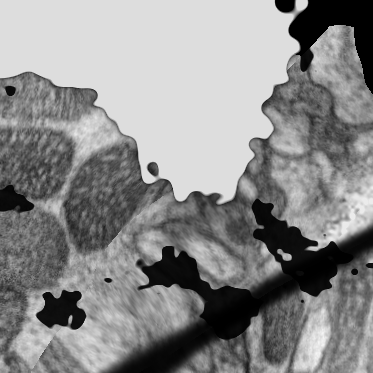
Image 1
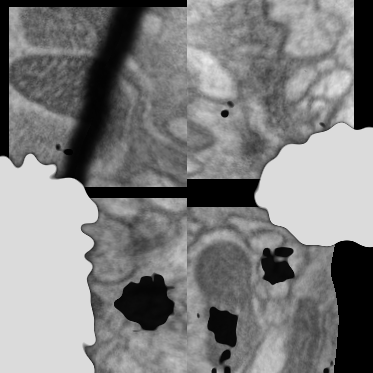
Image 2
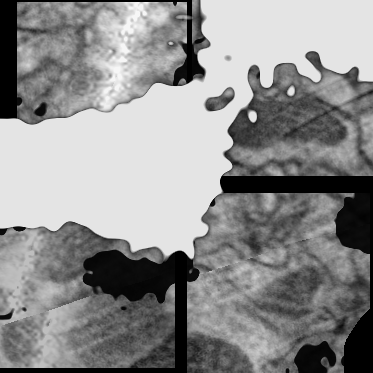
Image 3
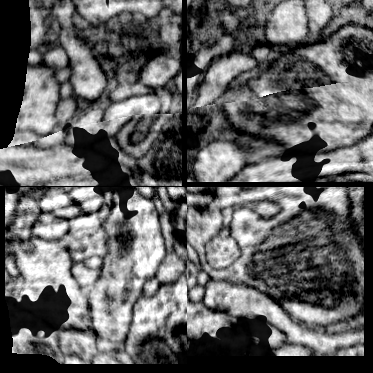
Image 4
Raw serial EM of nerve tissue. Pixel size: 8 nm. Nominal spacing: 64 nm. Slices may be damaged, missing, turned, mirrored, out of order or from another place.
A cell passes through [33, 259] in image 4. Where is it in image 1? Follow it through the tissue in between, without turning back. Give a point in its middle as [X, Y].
[316, 333]

